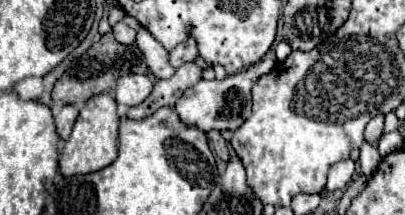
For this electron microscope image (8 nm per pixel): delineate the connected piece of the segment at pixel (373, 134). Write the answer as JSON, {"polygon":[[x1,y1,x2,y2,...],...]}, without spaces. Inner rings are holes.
{"polygon":[[375,115,369,123,367,123,367,129,365,129,365,139,369,143,375,143,383,133,383,115]]}

